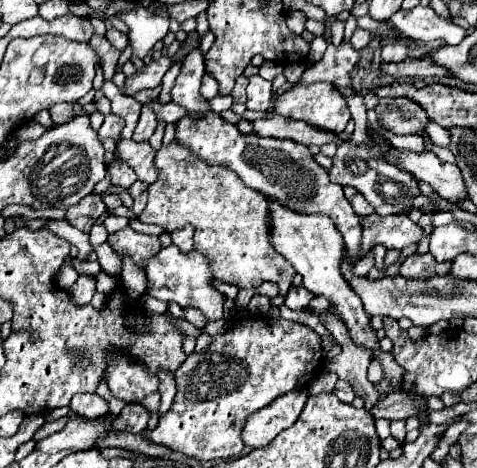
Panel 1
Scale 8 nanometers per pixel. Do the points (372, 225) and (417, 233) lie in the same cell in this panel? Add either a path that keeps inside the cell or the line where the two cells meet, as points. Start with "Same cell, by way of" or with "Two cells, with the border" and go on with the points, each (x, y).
Same cell, by way of (393, 238)

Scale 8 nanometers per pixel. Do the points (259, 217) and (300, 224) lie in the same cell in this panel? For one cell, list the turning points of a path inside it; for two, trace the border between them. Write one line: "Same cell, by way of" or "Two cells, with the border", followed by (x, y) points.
Two cells, with the border (270, 200), (268, 208), (269, 215), (272, 217), (273, 247), (287, 261), (291, 262), (295, 273)

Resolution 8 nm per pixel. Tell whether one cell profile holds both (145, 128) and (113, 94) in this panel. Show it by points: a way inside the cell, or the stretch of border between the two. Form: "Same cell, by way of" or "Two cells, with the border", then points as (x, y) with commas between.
Two cells, with the border (132, 138), (133, 133), (135, 132), (135, 127), (137, 127), (137, 123), (139, 122), (139, 117), (141, 116), (142, 105)

